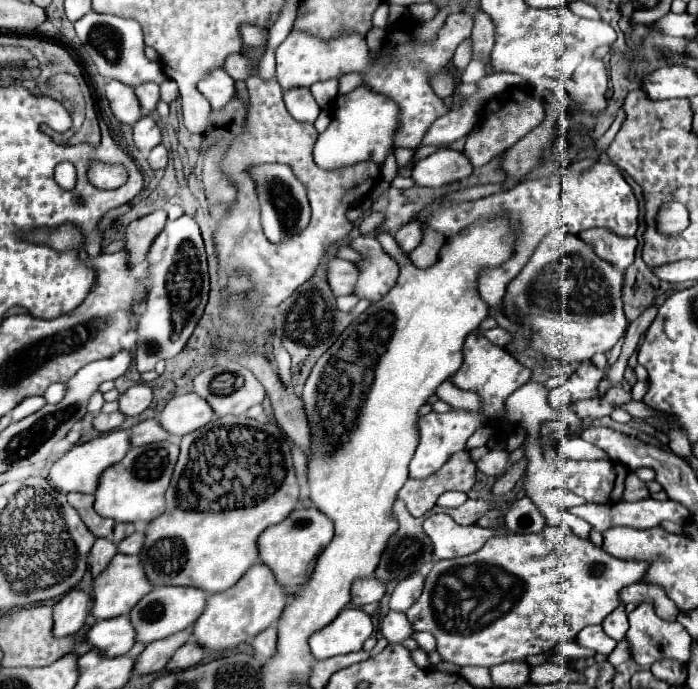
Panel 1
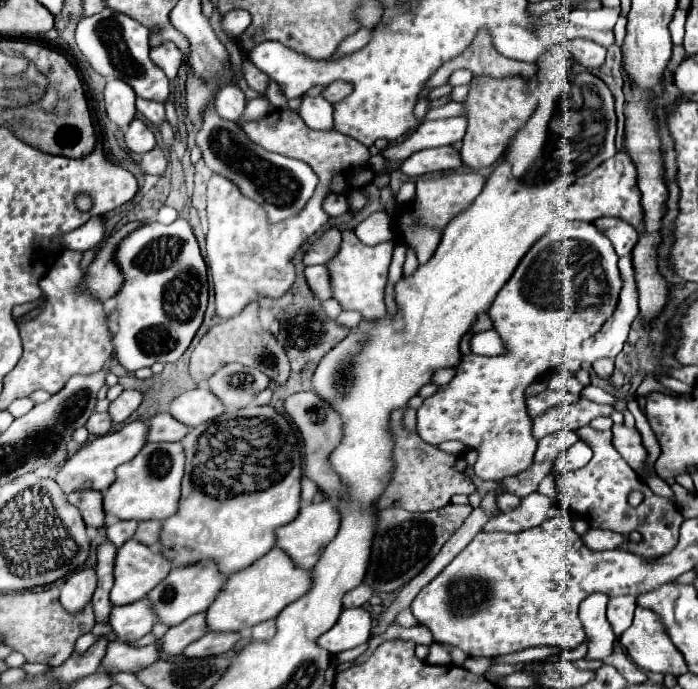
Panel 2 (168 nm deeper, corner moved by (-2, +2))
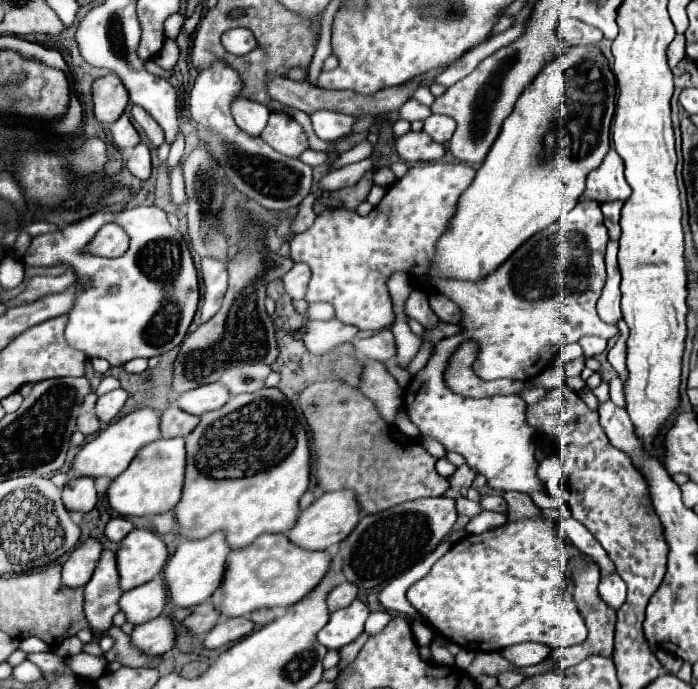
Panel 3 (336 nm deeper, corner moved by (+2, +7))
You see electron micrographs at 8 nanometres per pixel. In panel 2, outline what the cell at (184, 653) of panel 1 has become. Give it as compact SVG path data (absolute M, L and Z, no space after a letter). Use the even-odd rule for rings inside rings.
M207 632L203 638L199 638L197 642L189 644L183 654L187 658L219 656L219 654L229 652L237 644L239 638L241 638L239 632Z

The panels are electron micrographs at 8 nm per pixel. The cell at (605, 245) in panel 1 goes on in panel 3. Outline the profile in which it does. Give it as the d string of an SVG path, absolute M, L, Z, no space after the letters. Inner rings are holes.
M611 201L611 203L601 205L603 217L605 217L605 227L609 231L609 239L615 239L615 241L619 241L619 235L621 235L621 227L619 227L621 207L623 207L621 201Z

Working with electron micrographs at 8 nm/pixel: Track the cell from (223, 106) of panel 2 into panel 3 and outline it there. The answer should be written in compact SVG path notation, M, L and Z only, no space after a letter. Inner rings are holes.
M235 97L231 101L231 115L235 119L235 123L247 131L249 135L259 135L263 131L263 127L267 125L267 105L255 103L255 101L247 101L247 99L239 99Z

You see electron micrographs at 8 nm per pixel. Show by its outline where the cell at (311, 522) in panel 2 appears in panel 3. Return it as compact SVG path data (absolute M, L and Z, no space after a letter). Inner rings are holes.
M349 489L343 491L333 491L333 493L323 493L319 499L315 499L307 509L303 509L293 525L293 529L287 531L287 537L309 551L327 551L333 545L339 545L353 529L355 523L359 521L359 505L355 503L355 495Z

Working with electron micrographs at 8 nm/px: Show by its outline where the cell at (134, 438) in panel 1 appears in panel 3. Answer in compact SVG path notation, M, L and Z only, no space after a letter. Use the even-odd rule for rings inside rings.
M171 405L167 407L163 413L161 413L161 435L165 439L171 439L171 437L185 437L189 435L199 423L199 417L195 415L189 415L185 411L181 411L179 407Z

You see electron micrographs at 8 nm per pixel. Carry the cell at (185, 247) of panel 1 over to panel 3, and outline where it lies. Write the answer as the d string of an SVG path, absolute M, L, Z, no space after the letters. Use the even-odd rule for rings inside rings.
M155 205L119 213L95 213L57 233L39 235L23 261L35 267L67 263L75 269L85 287L77 291L65 337L89 357L107 359L111 367L123 367L131 359L149 359L175 349L183 341L199 305L197 269L189 247L181 231L167 221L165 211ZM107 223L117 223L129 235L129 249L115 259L85 251L95 233Z

